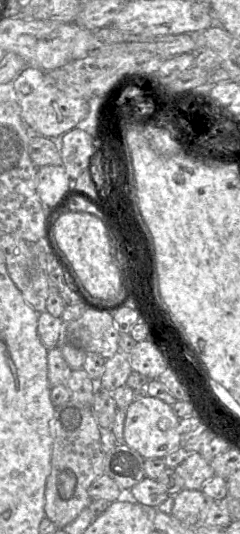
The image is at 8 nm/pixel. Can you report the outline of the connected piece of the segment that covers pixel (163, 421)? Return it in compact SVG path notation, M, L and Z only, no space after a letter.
M139 394L125 410L122 441L138 451L145 459L165 457L183 446L179 432L180 418L172 405L146 394Z

